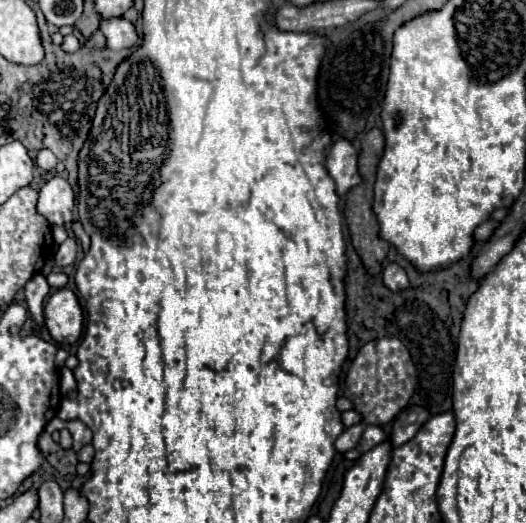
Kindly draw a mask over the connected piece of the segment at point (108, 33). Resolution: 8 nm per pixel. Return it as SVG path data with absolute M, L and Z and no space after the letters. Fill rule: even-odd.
M118 16L118 18L102 18L100 20L100 32L104 34L106 46L110 50L130 48L130 46L134 46L134 42L138 38L132 22L128 22L122 16Z

